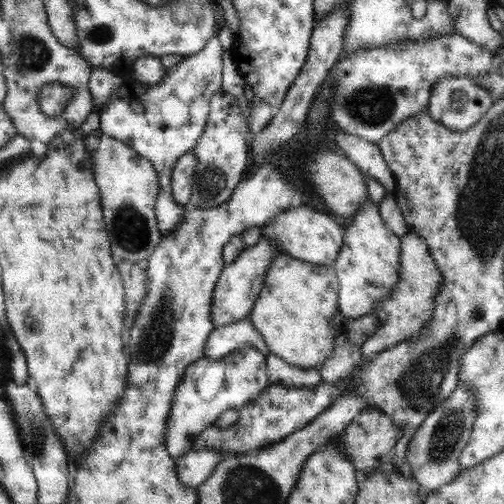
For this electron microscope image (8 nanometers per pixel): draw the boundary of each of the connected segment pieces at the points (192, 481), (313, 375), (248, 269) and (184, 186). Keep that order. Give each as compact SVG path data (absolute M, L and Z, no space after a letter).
M191 448L188 452L181 454L174 463L176 476L180 478L178 482L182 486L196 489L212 473L218 461L222 459L222 454L220 450L212 450L212 448L206 448L206 450Z
M268 354L266 370L268 384L277 384L287 387L308 387L313 389L321 378L318 369L298 369L285 362L274 354Z
M261 236L252 248L244 248L232 264L224 265L212 296L211 322L214 328L248 319L261 292L261 287L264 286L266 269L270 261L279 254L281 251L276 246L276 242L266 240L264 236Z
M190 150L178 158L172 169L172 198L180 206L189 207L189 200L194 192L193 178L196 173L196 163L198 163L198 158L194 150Z

